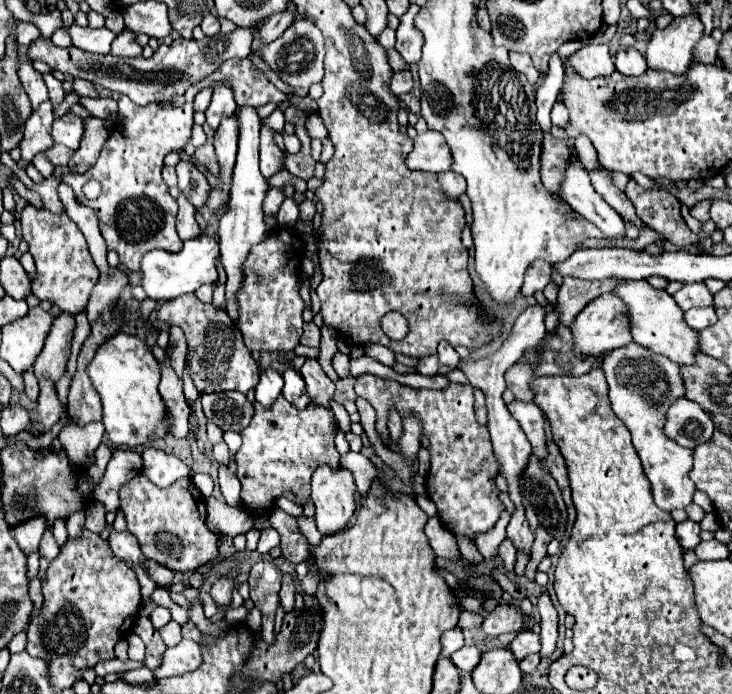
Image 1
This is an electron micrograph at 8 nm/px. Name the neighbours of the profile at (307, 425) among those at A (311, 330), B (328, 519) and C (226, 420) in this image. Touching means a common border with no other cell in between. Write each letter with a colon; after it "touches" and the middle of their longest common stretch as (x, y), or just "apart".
A: apart
B: touches (315, 471)
C: touches (251, 418)

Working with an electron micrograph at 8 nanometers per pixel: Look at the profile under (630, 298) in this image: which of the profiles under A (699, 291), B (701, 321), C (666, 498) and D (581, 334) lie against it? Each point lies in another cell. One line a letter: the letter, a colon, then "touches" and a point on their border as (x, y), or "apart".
A: touches (677, 303)
B: touches (687, 323)
C: touches (656, 353)
D: touches (626, 314)

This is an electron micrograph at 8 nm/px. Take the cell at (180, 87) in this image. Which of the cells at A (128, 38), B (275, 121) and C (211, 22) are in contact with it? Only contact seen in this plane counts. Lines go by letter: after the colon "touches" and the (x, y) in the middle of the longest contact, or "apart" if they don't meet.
A: touches (124, 57)
B: apart
C: touches (213, 35)

